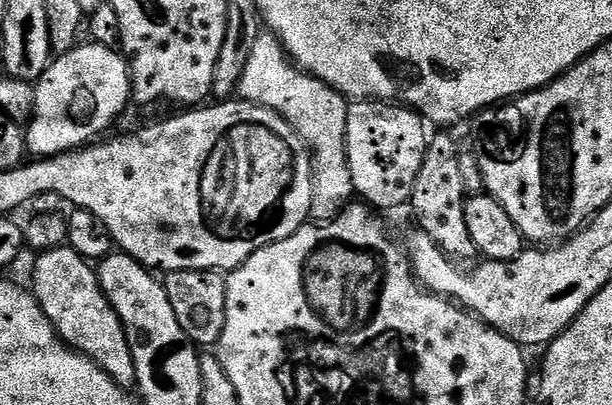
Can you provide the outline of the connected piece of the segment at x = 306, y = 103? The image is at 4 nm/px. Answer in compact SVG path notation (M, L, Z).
M269 29L259 30L252 53L238 79L236 95L248 103L259 103L261 107L280 113L280 117L288 120L309 147L314 164L311 220L330 219L355 198L346 152L347 96L295 66L282 50L282 42Z

